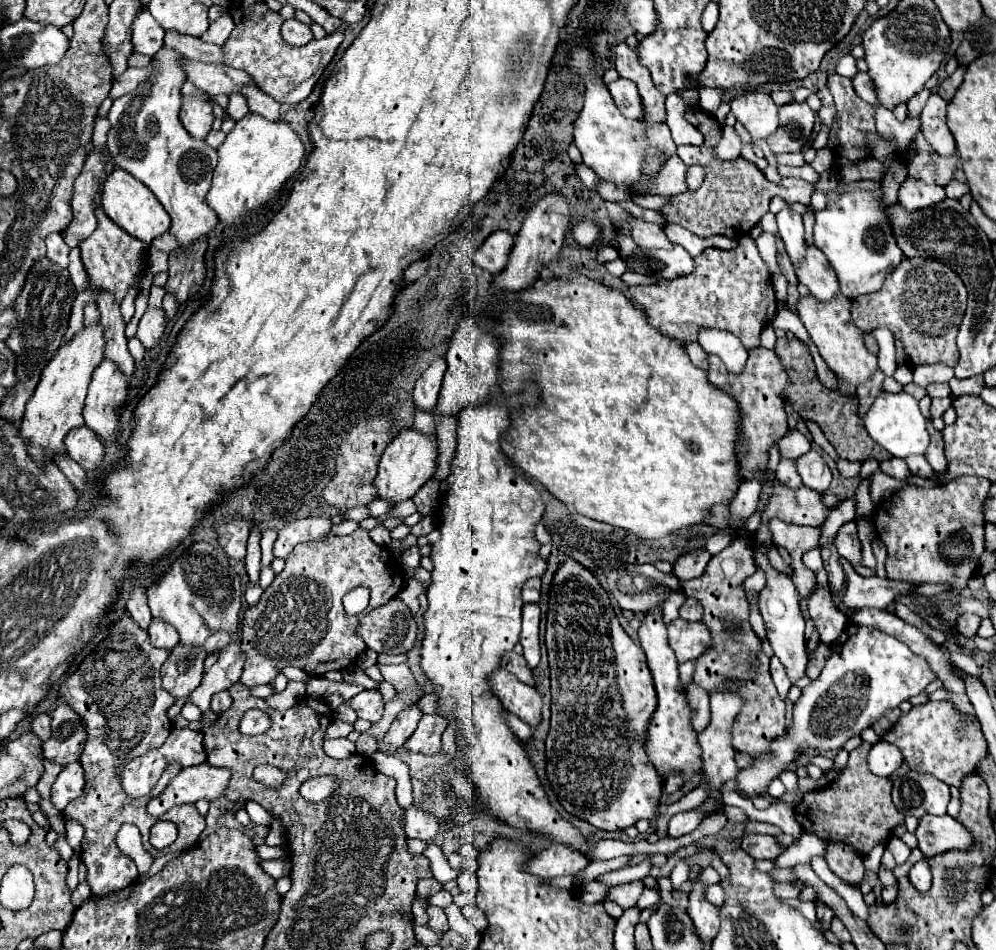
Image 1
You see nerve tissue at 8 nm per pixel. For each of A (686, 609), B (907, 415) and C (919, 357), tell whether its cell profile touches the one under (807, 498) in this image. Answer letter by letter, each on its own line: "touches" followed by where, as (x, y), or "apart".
A: apart
B: apart
C: apart

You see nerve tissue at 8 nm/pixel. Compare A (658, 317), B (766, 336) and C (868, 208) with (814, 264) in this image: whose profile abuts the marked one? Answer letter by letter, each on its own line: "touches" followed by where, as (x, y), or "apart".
A: apart
B: apart
C: touches (830, 266)

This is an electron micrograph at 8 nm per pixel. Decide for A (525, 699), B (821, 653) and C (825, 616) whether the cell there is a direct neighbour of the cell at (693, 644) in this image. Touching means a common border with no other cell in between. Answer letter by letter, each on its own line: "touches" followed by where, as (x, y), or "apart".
A: apart
B: apart
C: apart

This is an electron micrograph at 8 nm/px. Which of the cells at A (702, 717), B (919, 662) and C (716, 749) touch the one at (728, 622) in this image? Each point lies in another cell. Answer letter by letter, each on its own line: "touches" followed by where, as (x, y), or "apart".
A: touches (701, 686)
B: touches (771, 746)
C: touches (737, 714)

